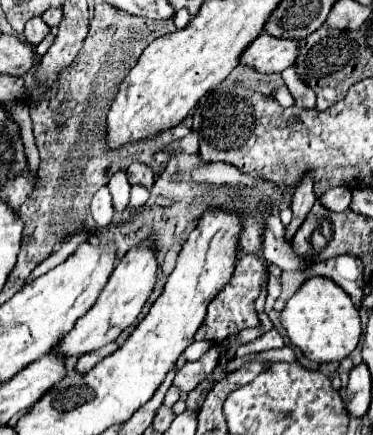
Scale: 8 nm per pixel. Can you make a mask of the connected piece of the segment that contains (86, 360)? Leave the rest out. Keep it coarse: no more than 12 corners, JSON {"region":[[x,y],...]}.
{"region":[[114,342],[82,354],[76,362],[78,374],[88,374],[102,358],[118,346]]}

